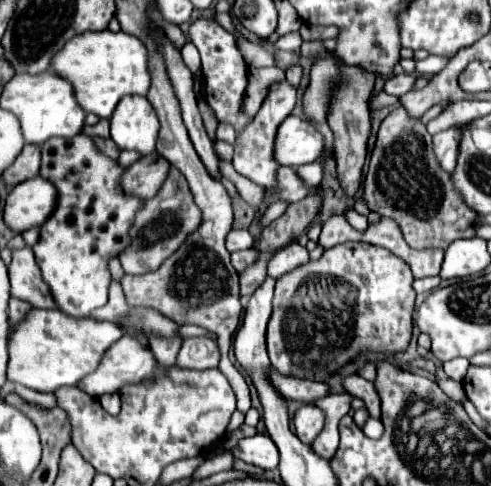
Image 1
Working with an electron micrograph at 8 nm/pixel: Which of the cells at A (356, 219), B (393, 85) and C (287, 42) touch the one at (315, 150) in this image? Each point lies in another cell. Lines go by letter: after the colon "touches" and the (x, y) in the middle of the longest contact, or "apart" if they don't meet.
A: apart
B: apart
C: apart

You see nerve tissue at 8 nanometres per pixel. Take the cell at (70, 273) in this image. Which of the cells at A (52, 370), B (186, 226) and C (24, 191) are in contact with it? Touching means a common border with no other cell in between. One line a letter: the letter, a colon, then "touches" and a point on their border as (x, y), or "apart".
A: touches (72, 315)
B: touches (131, 228)
C: touches (56, 197)

